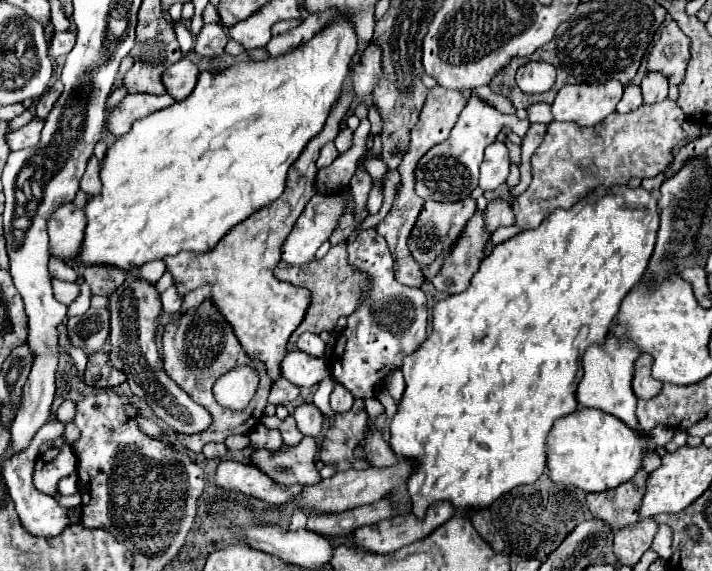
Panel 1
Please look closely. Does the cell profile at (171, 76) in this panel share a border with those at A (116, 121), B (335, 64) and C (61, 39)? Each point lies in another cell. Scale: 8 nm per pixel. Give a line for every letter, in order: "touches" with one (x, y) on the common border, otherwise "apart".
A: touches (171, 96)
B: touches (193, 88)
C: apart

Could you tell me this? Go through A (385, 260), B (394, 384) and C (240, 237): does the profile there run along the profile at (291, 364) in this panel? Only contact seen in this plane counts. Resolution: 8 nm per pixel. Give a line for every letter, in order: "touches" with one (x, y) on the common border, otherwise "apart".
A: touches (331, 365)
B: apart
C: touches (280, 363)

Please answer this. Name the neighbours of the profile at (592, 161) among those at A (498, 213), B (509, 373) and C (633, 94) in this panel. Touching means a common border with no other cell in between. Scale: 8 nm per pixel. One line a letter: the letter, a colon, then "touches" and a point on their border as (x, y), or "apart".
A: touches (513, 213)
B: touches (556, 209)
C: touches (630, 111)

